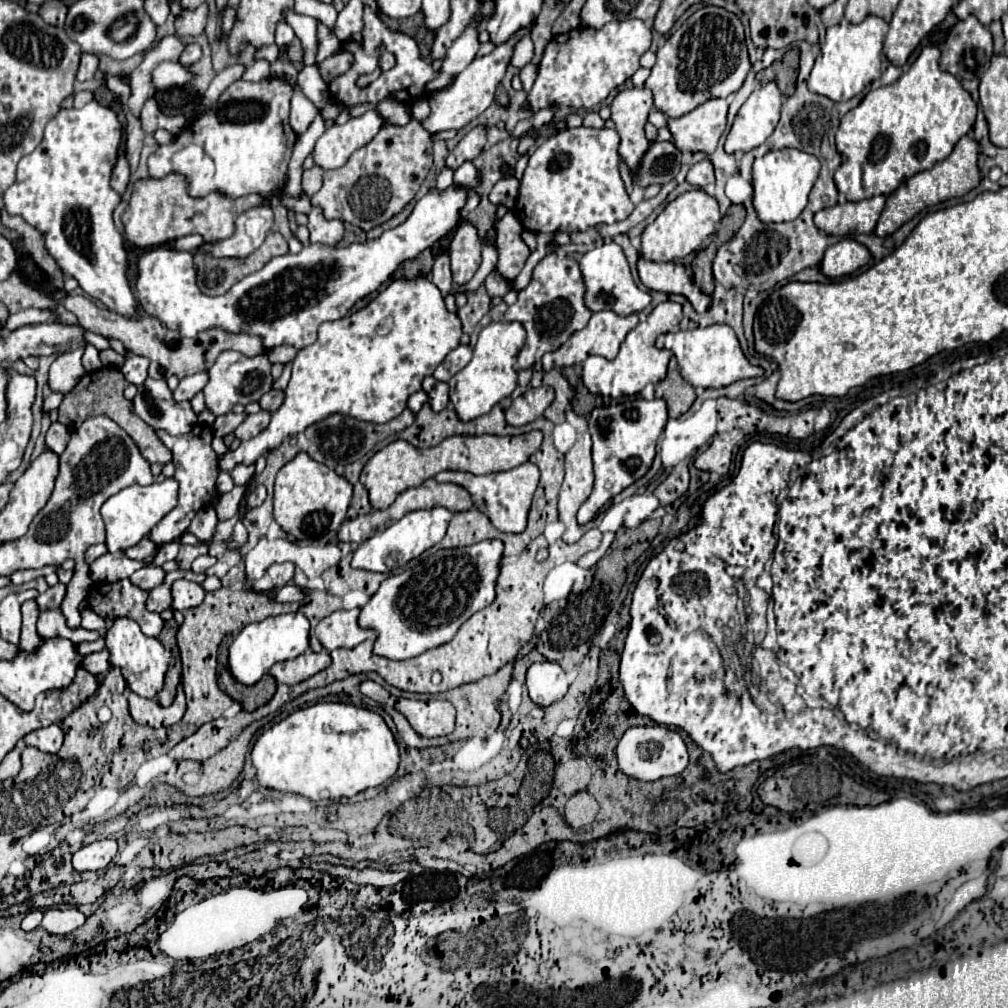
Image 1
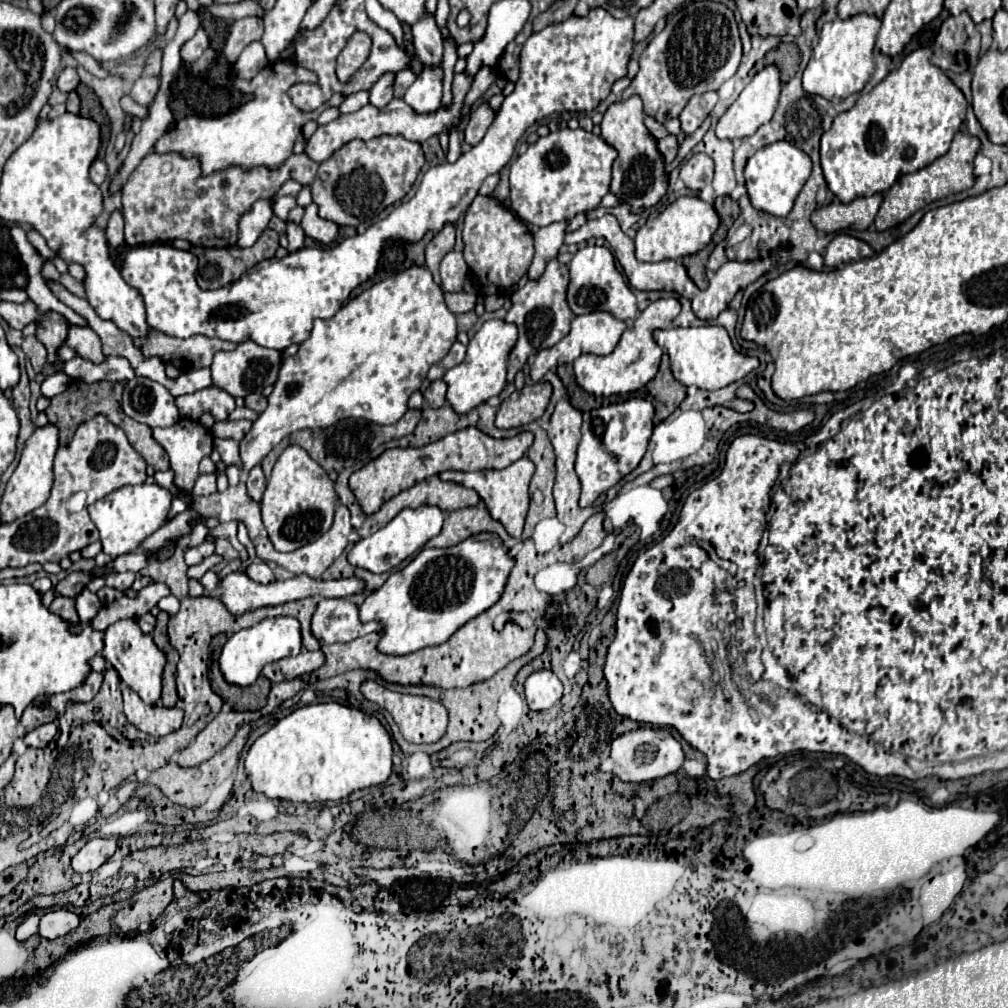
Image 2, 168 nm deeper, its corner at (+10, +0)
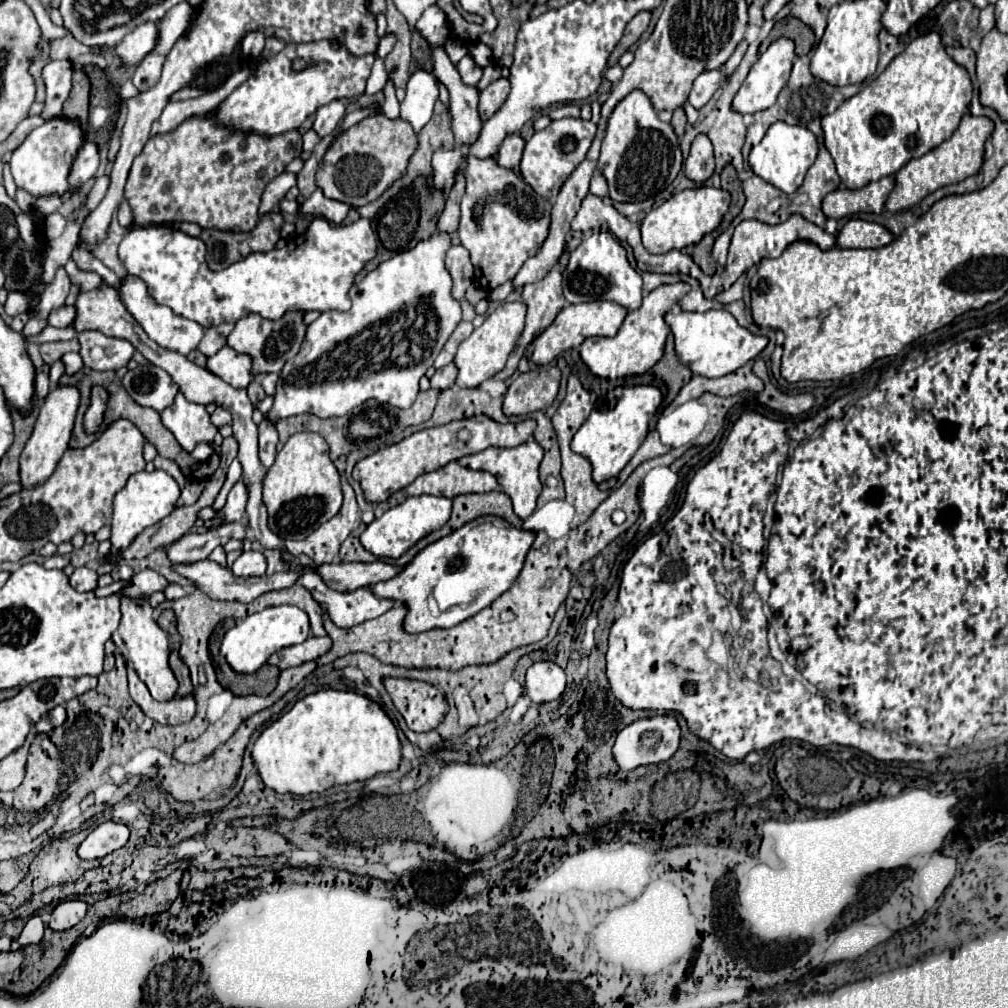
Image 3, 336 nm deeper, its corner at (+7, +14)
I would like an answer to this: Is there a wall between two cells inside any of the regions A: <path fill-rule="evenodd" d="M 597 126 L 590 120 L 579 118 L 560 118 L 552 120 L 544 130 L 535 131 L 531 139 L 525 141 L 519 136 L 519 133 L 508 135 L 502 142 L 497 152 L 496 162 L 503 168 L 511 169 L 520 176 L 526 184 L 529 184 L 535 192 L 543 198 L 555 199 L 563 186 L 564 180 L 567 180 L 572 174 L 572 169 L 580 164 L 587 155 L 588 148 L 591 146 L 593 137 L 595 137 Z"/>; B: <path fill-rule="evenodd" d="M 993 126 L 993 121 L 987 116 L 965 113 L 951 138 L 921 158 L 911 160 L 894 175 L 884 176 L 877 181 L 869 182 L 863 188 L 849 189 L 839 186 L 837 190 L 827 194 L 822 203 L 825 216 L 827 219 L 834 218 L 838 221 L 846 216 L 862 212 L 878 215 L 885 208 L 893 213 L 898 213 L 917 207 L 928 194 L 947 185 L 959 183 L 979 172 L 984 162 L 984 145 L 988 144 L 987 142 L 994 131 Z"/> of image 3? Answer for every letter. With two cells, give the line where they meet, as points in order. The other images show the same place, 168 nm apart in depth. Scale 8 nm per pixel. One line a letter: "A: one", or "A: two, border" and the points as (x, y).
A: two, border (526, 141), (519, 163), (521, 177)
B: two, border (894, 174), (894, 185), (886, 199), (885, 207)

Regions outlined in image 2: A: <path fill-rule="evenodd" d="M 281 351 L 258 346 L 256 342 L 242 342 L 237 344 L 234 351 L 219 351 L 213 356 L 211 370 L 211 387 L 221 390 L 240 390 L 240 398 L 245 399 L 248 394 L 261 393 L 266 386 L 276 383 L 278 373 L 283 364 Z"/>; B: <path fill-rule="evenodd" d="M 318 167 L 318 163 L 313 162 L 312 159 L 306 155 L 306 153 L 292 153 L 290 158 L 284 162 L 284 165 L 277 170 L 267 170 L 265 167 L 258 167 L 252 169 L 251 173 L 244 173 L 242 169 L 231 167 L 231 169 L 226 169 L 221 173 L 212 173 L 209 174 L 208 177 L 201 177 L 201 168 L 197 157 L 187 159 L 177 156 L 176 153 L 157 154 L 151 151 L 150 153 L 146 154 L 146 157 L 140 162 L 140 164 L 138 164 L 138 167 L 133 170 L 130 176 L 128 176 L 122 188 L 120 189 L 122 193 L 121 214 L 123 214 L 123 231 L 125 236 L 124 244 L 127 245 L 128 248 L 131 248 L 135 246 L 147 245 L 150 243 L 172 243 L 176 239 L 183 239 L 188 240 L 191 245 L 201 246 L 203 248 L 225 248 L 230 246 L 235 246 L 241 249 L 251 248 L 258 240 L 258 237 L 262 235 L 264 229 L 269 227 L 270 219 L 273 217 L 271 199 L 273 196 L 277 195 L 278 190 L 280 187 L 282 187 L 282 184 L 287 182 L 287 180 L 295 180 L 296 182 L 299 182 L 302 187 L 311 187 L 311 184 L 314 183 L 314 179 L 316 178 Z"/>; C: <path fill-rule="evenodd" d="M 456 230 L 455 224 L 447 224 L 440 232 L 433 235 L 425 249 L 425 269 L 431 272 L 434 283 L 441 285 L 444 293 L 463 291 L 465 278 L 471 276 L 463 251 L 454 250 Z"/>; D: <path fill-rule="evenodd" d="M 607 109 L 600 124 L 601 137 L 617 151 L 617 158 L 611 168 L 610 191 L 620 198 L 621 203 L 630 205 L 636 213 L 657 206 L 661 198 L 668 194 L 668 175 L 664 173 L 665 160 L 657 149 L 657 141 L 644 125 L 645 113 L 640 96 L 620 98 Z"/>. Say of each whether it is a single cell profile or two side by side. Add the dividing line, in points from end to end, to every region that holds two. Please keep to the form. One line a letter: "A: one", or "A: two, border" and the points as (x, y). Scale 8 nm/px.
A: one
B: two, border (270, 199), (257, 199), (239, 218), (236, 223), (235, 245)
C: two, border (453, 249), (439, 263), (438, 275), (441, 284)
D: one

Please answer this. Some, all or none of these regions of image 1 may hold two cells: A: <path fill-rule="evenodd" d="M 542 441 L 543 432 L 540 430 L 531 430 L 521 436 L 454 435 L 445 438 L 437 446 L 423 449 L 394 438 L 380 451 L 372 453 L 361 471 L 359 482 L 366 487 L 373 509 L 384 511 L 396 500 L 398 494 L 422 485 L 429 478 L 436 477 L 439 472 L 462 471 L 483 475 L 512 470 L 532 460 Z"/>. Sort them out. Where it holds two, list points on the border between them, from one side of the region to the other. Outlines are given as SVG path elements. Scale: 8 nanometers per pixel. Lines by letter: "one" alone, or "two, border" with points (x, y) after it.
A: one

